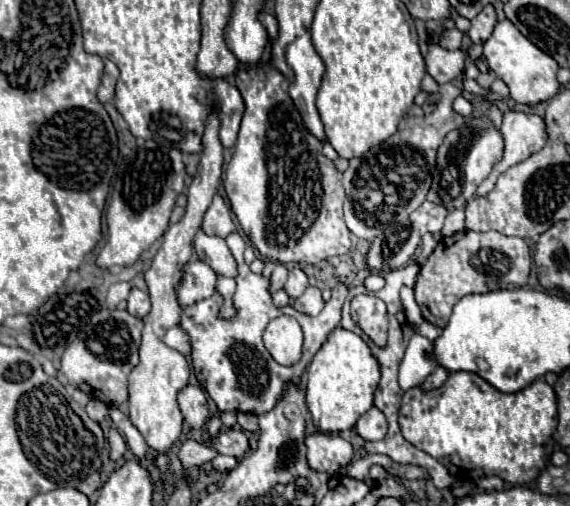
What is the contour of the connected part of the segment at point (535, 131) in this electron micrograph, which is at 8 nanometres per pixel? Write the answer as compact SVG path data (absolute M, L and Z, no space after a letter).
M507 111L503 115L503 125L501 125L501 135L503 135L503 157L493 165L491 175L477 187L477 195L487 195L493 187L495 181L501 173L505 173L509 167L525 161L533 153L537 153L547 139L545 133L545 123L537 115L529 113L515 113Z

